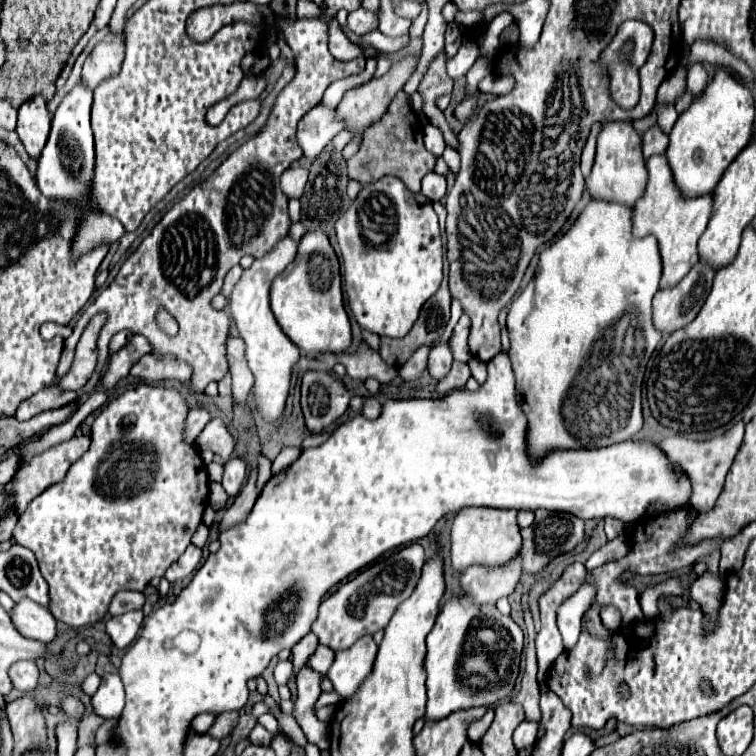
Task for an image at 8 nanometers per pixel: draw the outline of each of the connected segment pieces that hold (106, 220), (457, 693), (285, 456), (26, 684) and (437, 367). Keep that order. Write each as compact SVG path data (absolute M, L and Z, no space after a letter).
M88 213L88 219L80 223L80 231L74 241L74 255L82 255L90 249L94 249L100 241L120 241L126 229L118 219L112 219L108 215L98 215L98 213Z
M450 597L426 637L426 719L438 721L454 711L492 705L514 689L522 653L522 629L494 605L474 605L472 597Z
M282 451L282 453L274 459L274 463L272 463L272 473L280 473L280 471L284 471L288 465L294 463L294 459L296 459L296 455L290 455L288 451Z
M18 661L10 667L10 679L14 689L28 693L36 689L38 683L38 667L34 661Z
M444 341L444 343L436 345L430 351L430 357L428 357L428 373L436 381L440 381L450 371L450 365L452 365L452 351L450 351L448 341Z

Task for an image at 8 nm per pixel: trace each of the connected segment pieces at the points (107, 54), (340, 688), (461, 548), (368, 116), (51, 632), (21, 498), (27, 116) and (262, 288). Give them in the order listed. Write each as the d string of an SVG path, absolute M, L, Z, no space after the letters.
M108 33L88 55L82 71L82 79L90 89L96 89L106 77L118 75L124 61L124 33Z
M370 635L358 639L350 649L334 653L328 679L342 697L350 697L358 685L370 675L376 657L376 643Z
M488 507L462 509L462 513L458 513L452 523L452 567L456 571L464 571L466 567L470 567L474 563L504 565L510 559L514 559L522 549L522 537L520 537L520 527L516 523L516 515L518 515L518 511L514 511L514 509L488 509Z
M402 55L402 57L392 65L392 69L390 69L384 77L372 79L372 81L368 81L366 85L348 91L348 93L344 95L344 99L340 101L338 109L336 109L336 111L338 111L338 117L342 117L342 119L346 121L348 129L354 129L354 131L358 133L358 137L362 137L364 129L366 129L368 125L372 125L374 121L378 121L378 119L386 113L392 97L394 97L394 95L404 87L404 83L410 79L410 73L414 73L416 65L418 65L418 61L416 61L414 55Z
M22 599L14 605L12 621L16 629L28 639L50 643L56 637L56 619L52 617L52 613L48 613L46 607L30 599Z
M80 435L80 437L72 437L70 441L64 441L64 443L60 443L60 445L54 445L54 447L50 447L50 449L46 449L44 453L38 453L34 459L30 459L30 461L16 473L16 477L4 487L4 491L2 491L2 493L10 493L10 495L12 495L12 501L16 503L16 505L12 507L14 513L20 515L20 513L28 507L28 503L30 503L34 497L38 497L46 487L62 481L64 475L68 473L70 465L72 465L74 461L78 461L78 459L88 451L88 447L90 447L90 437Z
M32 97L18 109L16 133L30 157L40 157L50 131L50 113L42 97Z
M284 237L282 241L278 241L278 245L274 245L274 249L270 249L270 253L256 259L252 267L242 273L242 279L238 281L238 285L230 295L230 313L240 331L240 337L246 343L246 359L256 379L254 395L258 399L260 413L266 421L276 421L284 413L286 397L290 391L292 367L300 359L300 349L292 345L290 339L280 329L278 321L274 319L274 313L270 311L270 299L268 299L274 277L294 261L296 251L298 251L298 243L292 237Z

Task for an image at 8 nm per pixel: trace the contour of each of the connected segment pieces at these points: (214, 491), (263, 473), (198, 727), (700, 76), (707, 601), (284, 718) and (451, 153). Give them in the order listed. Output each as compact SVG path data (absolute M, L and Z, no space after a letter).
M210 483L210 497L208 497L208 505L214 509L214 511L220 511L224 509L228 503L228 495L224 491L224 487L220 483Z
M258 453L256 467L258 469L258 478L256 485L259 491L261 491L264 488L264 485L272 476L271 461L266 458L262 453Z
M198 715L196 719L194 719L194 723L192 723L192 729L196 731L196 733L208 733L208 729L214 725L214 721L216 721L216 715Z
M692 63L688 67L688 89L692 95L700 95L708 83L708 73L702 63Z
M704 571L689 588L691 599L705 610L704 629L710 633L718 625L718 611L720 611L720 597L718 593L724 589L724 581L720 573Z
M283 712L282 716L281 713L274 714L274 716L277 719L280 727L282 727L283 732L285 732L295 744L305 748L307 739L294 717Z
M446 145L442 156L449 169L454 173L454 175L456 175L460 169L460 158L458 152Z

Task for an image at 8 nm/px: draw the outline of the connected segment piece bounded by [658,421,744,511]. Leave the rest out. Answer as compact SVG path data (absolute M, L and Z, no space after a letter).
M736 421L724 435L714 437L710 441L690 441L690 439L676 435L676 437L666 437L658 443L658 447L666 453L666 457L670 457L670 461L682 463L682 469L690 477L690 483L692 483L690 505L696 511L710 511L714 507L714 503L722 491L724 477L742 445L742 437L744 437L744 421Z

